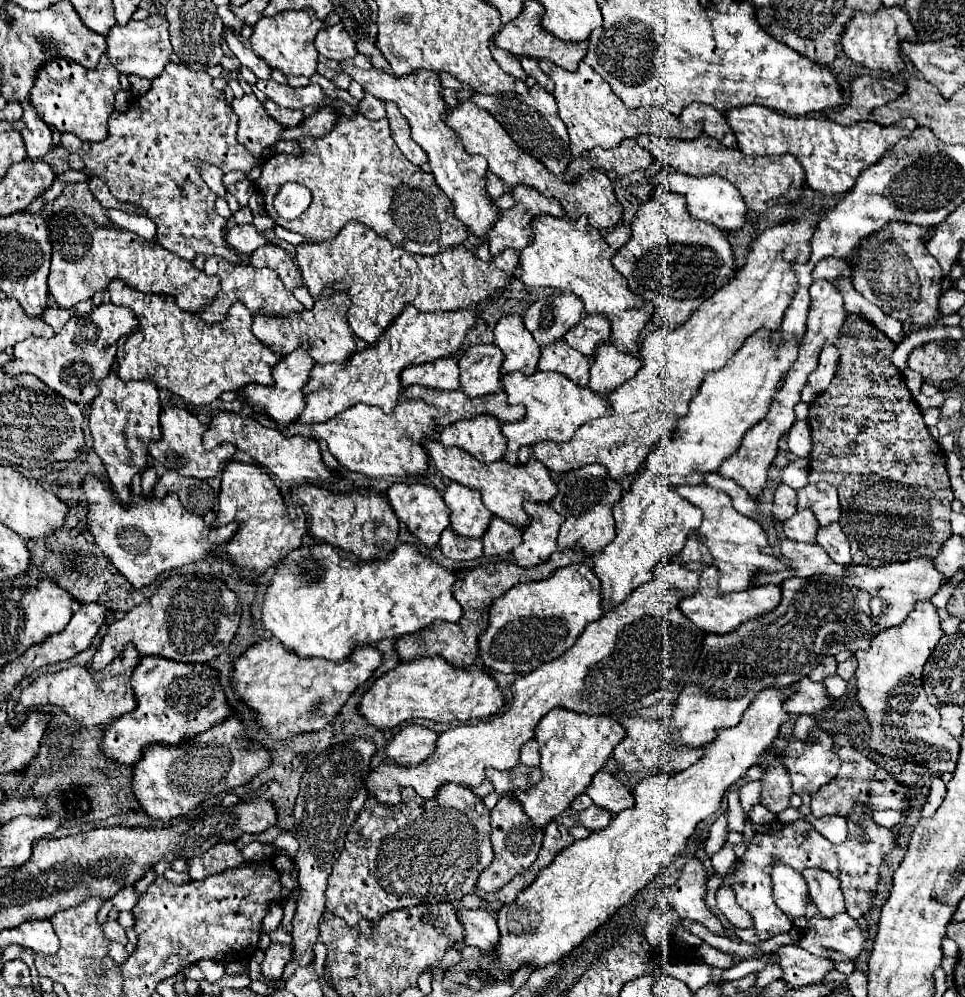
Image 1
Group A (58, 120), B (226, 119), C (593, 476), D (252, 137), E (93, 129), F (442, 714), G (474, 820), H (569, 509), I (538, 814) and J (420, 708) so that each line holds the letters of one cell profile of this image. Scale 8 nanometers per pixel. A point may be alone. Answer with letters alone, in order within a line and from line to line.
A E
B
C H
D
F J
G
I

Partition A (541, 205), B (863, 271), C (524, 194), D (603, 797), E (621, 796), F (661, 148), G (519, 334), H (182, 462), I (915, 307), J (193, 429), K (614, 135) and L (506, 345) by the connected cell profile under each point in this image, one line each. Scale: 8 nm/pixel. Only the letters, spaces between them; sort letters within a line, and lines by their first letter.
A C
B I
D E
F
G L
H J
K

